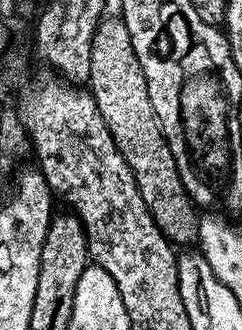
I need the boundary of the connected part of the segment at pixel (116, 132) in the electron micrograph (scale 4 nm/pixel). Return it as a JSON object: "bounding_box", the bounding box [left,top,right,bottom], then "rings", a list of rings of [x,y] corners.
{"bounding_box":[87,16,200,247],"rings":[[[105,16],[94,31],[87,84],[98,111],[102,111],[102,119],[106,119],[106,127],[122,159],[126,159],[134,175],[134,183],[138,183],[142,203],[150,211],[154,223],[169,241],[177,246],[184,245],[180,247],[188,247],[200,236],[198,209],[182,183],[182,175],[178,175],[178,163],[174,163],[174,155],[154,115],[154,103],[150,103],[146,75],[142,75],[138,55],[134,55],[130,31],[126,31],[123,16],[115,16]]]}

